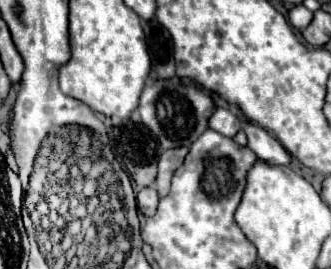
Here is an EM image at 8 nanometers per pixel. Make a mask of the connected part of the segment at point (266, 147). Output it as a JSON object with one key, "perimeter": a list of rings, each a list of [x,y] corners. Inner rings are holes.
{"perimeter":[[[247,122],[243,130],[245,130],[247,140],[249,140],[247,146],[257,154],[259,160],[263,160],[271,166],[289,166],[291,164],[289,152],[269,132],[265,132],[261,126]]]}

